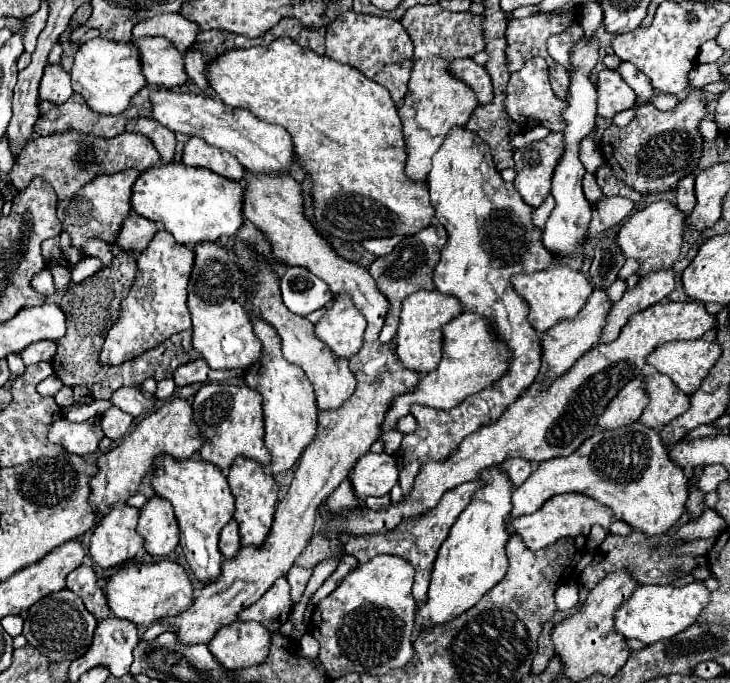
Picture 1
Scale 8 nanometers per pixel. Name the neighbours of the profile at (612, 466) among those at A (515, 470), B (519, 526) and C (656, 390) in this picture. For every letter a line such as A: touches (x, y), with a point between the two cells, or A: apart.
A: touches (526, 479)
B: touches (565, 493)
C: touches (648, 425)

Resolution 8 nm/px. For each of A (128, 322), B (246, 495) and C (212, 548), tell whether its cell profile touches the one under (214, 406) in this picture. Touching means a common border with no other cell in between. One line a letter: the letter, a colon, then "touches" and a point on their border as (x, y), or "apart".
A: apart
B: touches (247, 458)
C: touches (211, 463)

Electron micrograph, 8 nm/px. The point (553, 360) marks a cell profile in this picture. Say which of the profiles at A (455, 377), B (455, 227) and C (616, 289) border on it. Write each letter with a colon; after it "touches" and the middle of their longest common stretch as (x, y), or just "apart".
A: apart
B: touches (542, 351)
C: touches (609, 297)

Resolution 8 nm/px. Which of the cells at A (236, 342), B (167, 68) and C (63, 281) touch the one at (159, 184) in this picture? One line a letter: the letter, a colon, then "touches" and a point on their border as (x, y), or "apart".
A: touches (207, 242)
B: apart
C: apart

